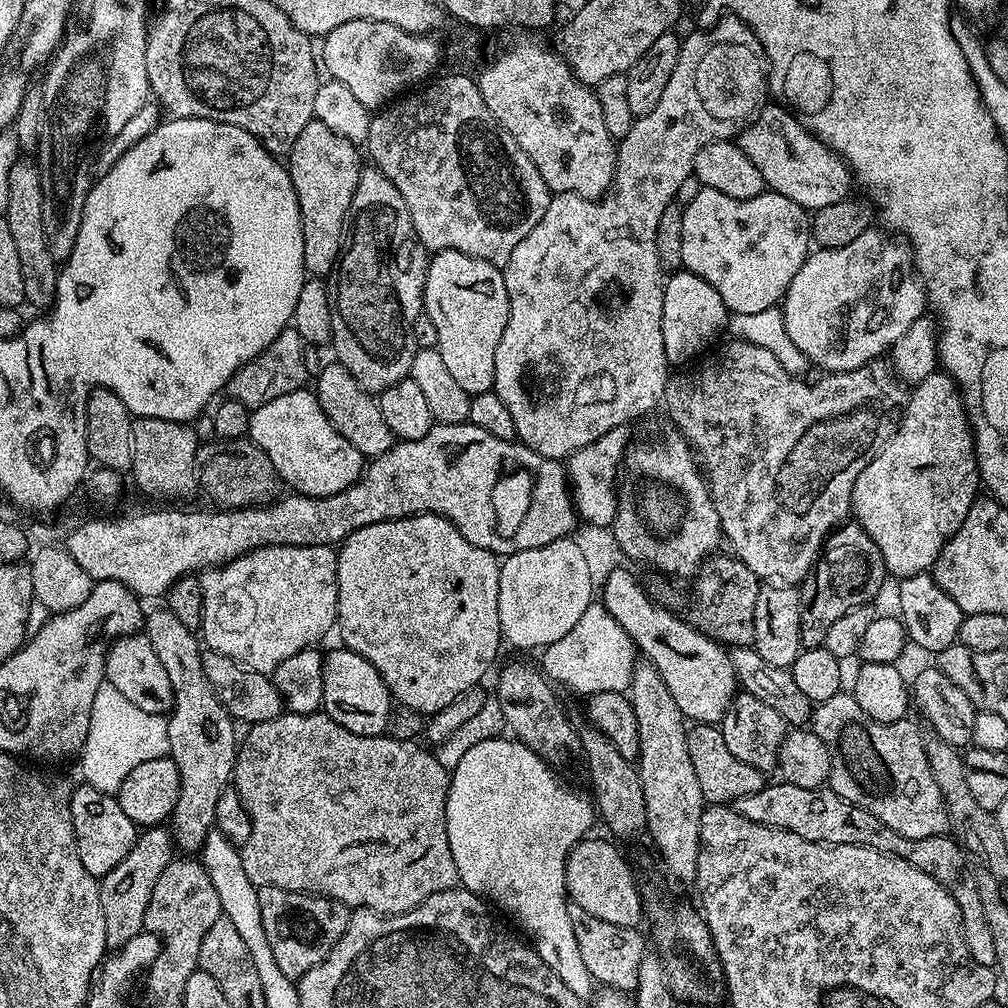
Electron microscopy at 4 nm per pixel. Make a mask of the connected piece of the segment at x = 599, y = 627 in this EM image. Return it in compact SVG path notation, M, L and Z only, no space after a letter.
M594 602L586 606L574 630L543 649L542 656L542 671L553 685L581 692L581 697L587 698L595 692L627 693L632 684L632 667L637 661L638 652L626 630L618 626L615 618L604 609L603 603Z

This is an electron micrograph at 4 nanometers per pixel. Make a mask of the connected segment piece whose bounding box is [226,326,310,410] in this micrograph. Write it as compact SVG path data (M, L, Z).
M291 326L282 330L262 354L258 354L250 362L246 362L228 379L227 395L233 400L242 402L249 410L266 406L266 402L274 402L274 398L282 398L282 394L290 394L294 390L305 387L310 380L308 364L304 361L306 345L302 334Z

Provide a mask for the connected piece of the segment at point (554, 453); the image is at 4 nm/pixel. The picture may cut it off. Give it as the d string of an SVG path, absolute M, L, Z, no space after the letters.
M721 18L711 26L701 27L700 32L692 32L686 35L680 41L680 53L678 54L678 62L674 62L674 74L670 74L670 82L666 82L666 90L662 90L662 98L658 98L658 106L654 106L654 110L650 110L650 114L645 116L637 116L632 121L632 129L630 134L626 134L624 139L619 141L616 150L616 177L612 180L611 189L604 193L598 200L587 200L573 192L561 192L553 195L549 199L546 206L546 214L542 214L542 218L538 221L538 226L534 226L534 230L530 230L530 234L526 234L526 238L522 238L522 242L518 242L518 246L514 249L514 254L510 254L510 258L504 265L502 271L504 273L504 281L506 282L506 294L508 295L508 321L506 322L506 330L502 330L502 342L498 342L498 350L494 354L494 378L492 379L494 390L498 394L498 398L502 398L502 402L506 402L506 407L510 409L510 414L514 418L514 430L516 431L516 440L526 445L530 450L534 450L538 454L542 454L551 460L563 461L569 454L578 451L582 446L590 446L590 442L594 442L598 438L602 438L602 434L606 434L606 430L614 430L614 426L622 426L623 424L631 425L632 420L636 420L639 416L644 416L647 412L652 412L655 408L661 407L664 391L666 390L666 382L670 375L670 363L667 360L665 347L663 346L662 334L662 308L663 308L663 292L666 281L665 273L660 267L660 259L658 258L658 246L656 245L656 235L658 234L658 218L662 218L662 210L666 210L666 206L670 206L678 194L678 186L682 186L682 182L686 182L688 176L693 175L692 163L698 154L698 150L702 150L702 146L706 146L715 140L732 140L739 137L744 131L746 125L759 113L762 105L766 100L768 92L768 60L764 57L764 47L762 42L758 42L755 36L745 24L735 18Z

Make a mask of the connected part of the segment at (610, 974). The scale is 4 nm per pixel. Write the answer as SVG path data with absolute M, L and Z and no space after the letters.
M569 903L568 913L570 914L570 927L574 929L574 939L578 941L578 951L582 954L582 963L585 964L586 970L590 970L593 981L597 985L604 984L600 986L608 990L625 994L635 993L638 986L638 966L642 966L642 958L646 955L645 933L643 936L639 927L614 926L614 922L602 922L602 918L594 918L594 914L586 914L586 910L582 910L582 906L577 904Z

